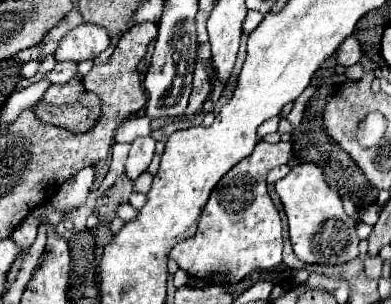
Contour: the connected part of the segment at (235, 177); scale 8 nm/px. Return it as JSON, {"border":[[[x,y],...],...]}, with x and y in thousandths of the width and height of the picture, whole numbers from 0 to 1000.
{"border":[[[660,467],[645,513],[624,520],[604,553],[583,559],[563,605],[542,625],[522,697],[512,711],[506,763],[486,789],[445,809],[435,849],[455,849],[476,868],[491,829],[491,908],[547,934],[604,934],[645,888],[691,888],[721,862],[721,730],[716,704],[680,625],[680,579],[696,553],[737,539],[747,520],[742,467]]]}

